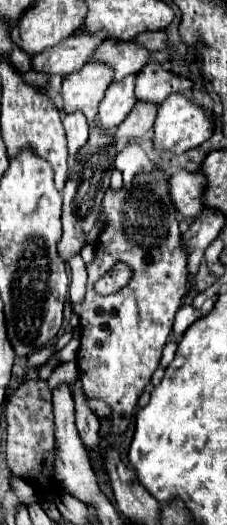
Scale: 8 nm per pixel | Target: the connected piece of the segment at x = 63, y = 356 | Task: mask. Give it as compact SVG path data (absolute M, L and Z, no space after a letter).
M71 339L69 345L65 345L65 347L59 351L59 363L77 359L77 351L79 351L79 339Z

